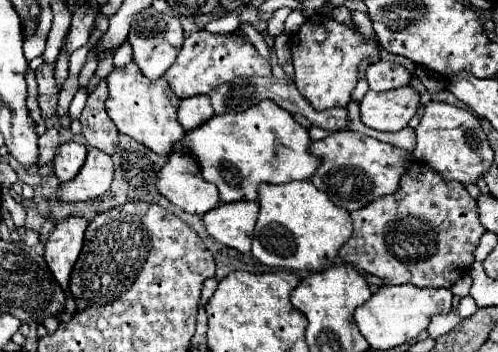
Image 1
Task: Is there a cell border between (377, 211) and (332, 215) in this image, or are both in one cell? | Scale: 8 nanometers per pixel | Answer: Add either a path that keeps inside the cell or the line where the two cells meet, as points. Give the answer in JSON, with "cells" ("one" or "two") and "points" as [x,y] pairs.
{"cells":"two","points":[[338,255],[339,251],[343,248],[343,245],[345,245],[345,243],[347,243],[347,241],[351,238],[353,232],[351,214]]}

